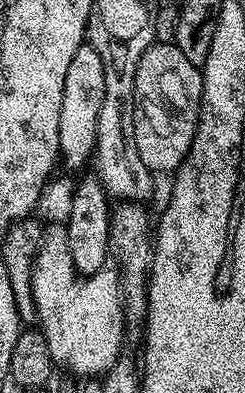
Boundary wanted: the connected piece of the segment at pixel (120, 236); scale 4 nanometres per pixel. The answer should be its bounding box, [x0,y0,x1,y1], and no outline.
[110,203,154,330]

